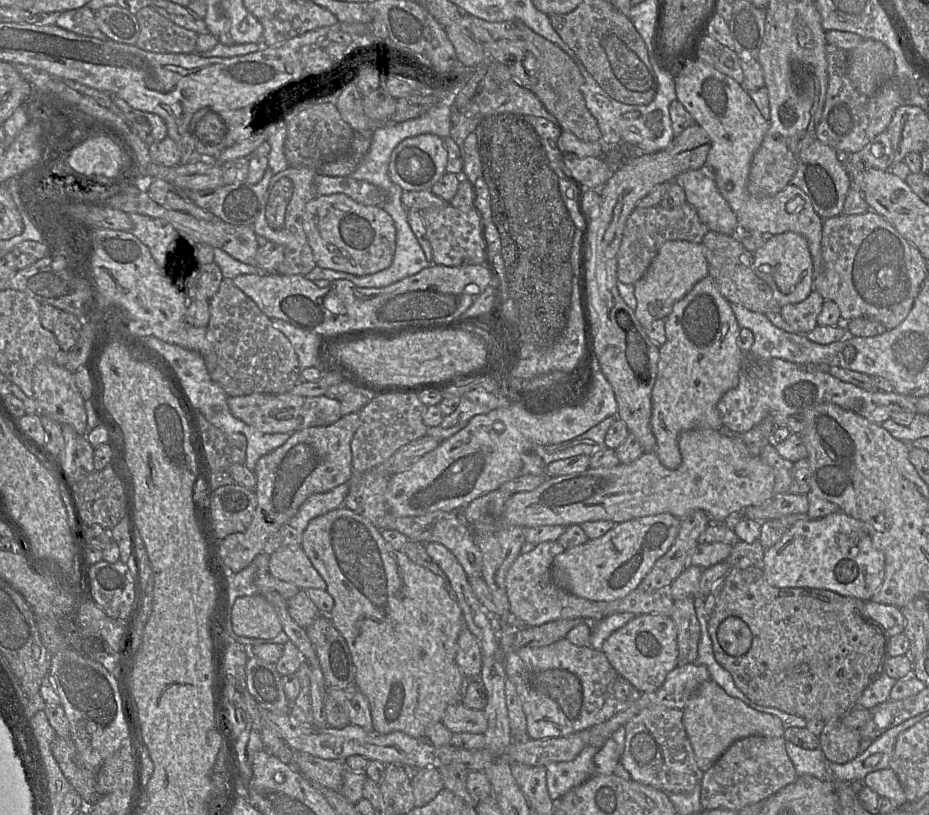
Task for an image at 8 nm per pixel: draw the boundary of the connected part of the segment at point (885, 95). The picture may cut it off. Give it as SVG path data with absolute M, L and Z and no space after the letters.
M826 44L828 86L821 119L816 127L816 138L839 154L860 151L874 137L887 130L896 109L904 105L901 88L891 78L872 96L861 93L848 77L847 51Z

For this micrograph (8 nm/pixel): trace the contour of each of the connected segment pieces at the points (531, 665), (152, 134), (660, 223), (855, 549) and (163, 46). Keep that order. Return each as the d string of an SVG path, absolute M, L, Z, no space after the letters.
M501 622L496 628L503 650L506 676L515 685L526 717L529 739L564 737L588 729L609 720L640 698L641 692L616 672L602 651L597 651L589 645L576 646L567 638L542 647L515 648L514 633L518 629Z
M112 95L112 98L126 124L146 144L161 141L167 136L166 124L160 116L136 110L116 95Z
M687 202L671 209L664 209L660 205L648 208L636 207L627 219L617 253L618 280L624 284L634 285L644 276L666 241L685 240L701 243L707 232L708 228L701 222L696 209Z
M837 511L788 527L780 540L764 551L761 567L768 583L777 588L819 588L868 601L883 582L885 556L873 546L863 522Z
M151 5L141 8L136 18L140 27L136 46L155 53L193 53L198 34L174 24Z

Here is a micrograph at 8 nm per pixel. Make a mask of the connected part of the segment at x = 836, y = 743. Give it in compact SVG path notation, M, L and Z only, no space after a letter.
M837 719L825 722L819 742L829 761L845 764L858 756L861 737L859 729L848 728Z

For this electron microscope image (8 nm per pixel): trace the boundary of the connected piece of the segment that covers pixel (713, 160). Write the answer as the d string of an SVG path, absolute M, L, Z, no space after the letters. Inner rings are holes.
M700 59L688 63L680 73L674 75L674 82L677 100L710 137L711 148L703 169L714 179L719 192L735 213L740 230L743 233L758 233L767 236L784 232L796 232L802 235L807 241L814 273L816 273L821 268L823 219L815 212L807 194L799 187L790 183L780 192L766 197L754 196L747 189L752 158L759 149L769 128L769 121L762 116L755 102L742 88L741 84ZM794 197L800 197L803 200L803 205L799 213L788 213L786 211L786 204Z

